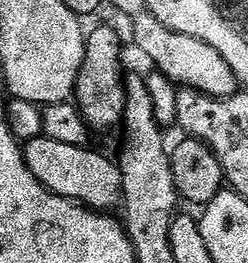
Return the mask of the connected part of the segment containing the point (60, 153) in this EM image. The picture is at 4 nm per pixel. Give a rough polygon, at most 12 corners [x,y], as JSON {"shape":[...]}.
{"shape":[[41,135],[22,145],[37,182],[88,210],[123,199],[118,163]]}

